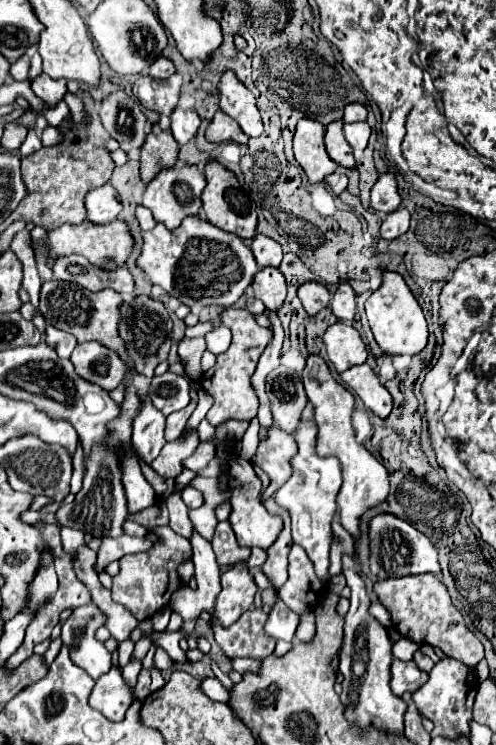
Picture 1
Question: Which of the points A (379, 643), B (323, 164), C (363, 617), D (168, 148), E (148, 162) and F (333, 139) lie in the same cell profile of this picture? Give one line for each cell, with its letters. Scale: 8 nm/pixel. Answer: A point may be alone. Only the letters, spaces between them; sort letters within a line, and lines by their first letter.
A C
B
D E
F

